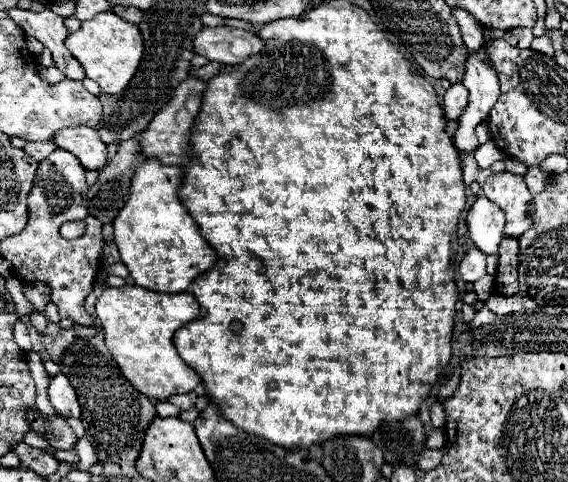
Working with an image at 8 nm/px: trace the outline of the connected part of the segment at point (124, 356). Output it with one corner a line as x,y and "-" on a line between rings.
137,285
107,287
95,305
103,325
105,345
129,383
151,401
167,401
175,393
193,391
201,377
181,359
173,345
173,333
199,315
199,303
191,293
161,293

